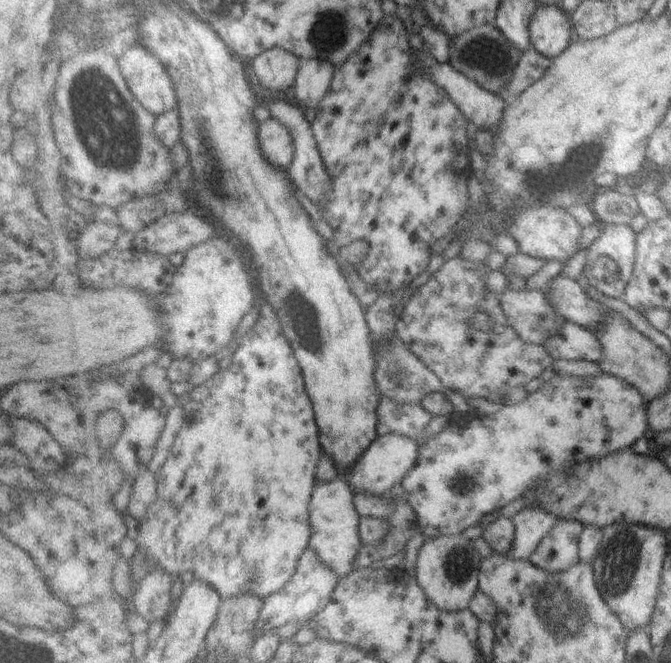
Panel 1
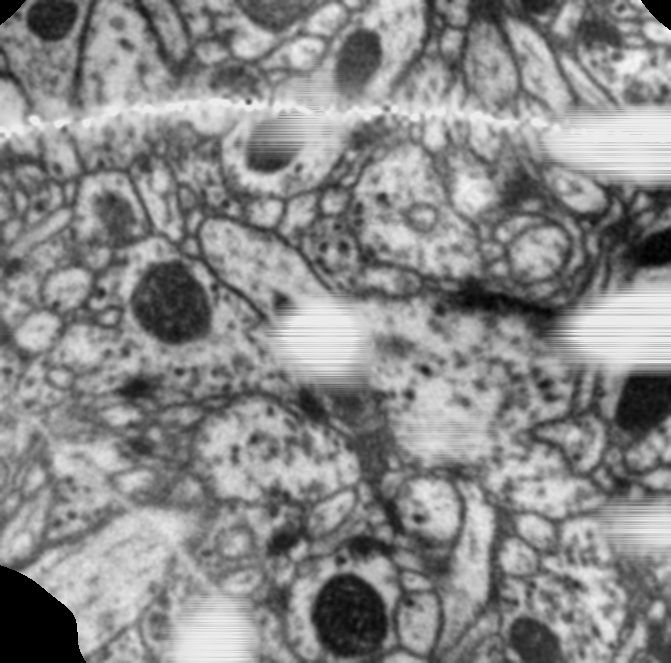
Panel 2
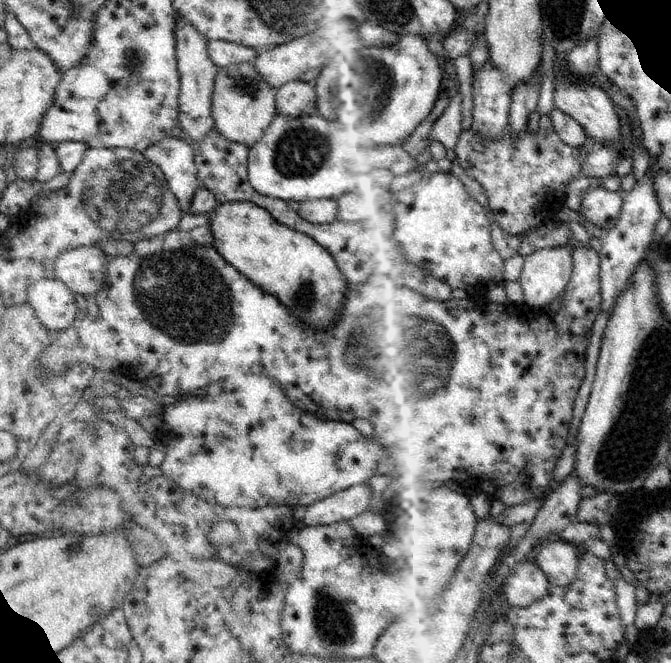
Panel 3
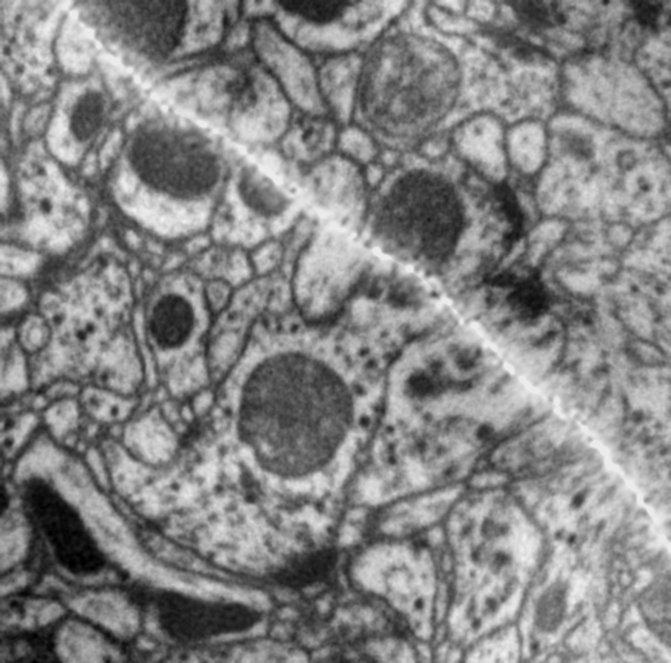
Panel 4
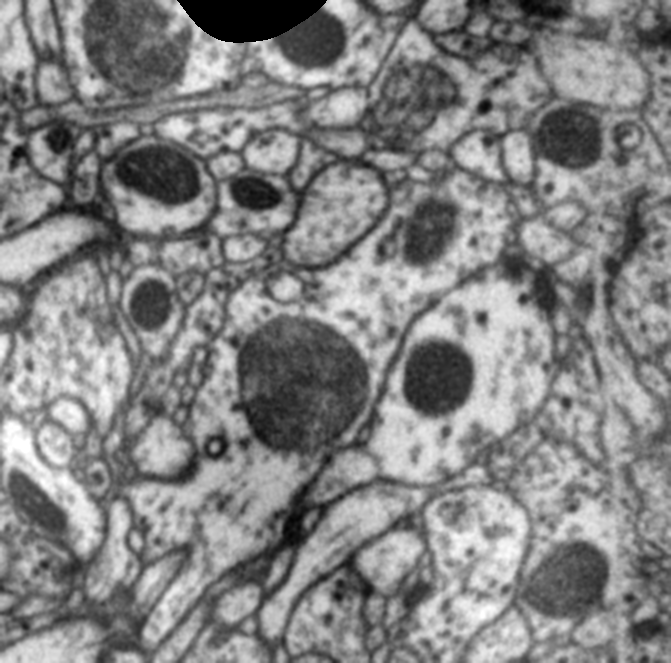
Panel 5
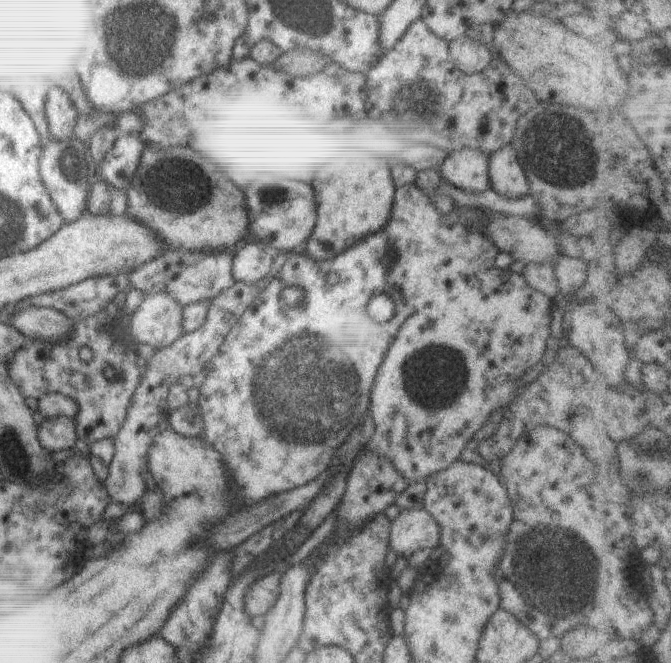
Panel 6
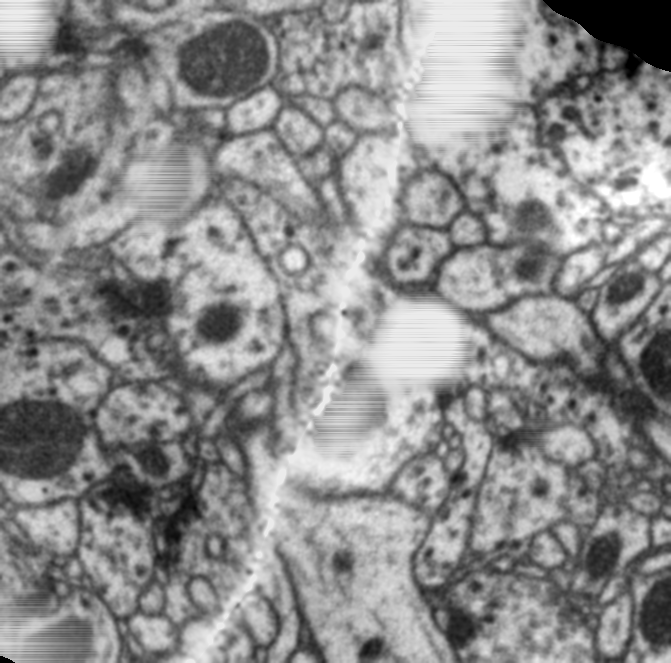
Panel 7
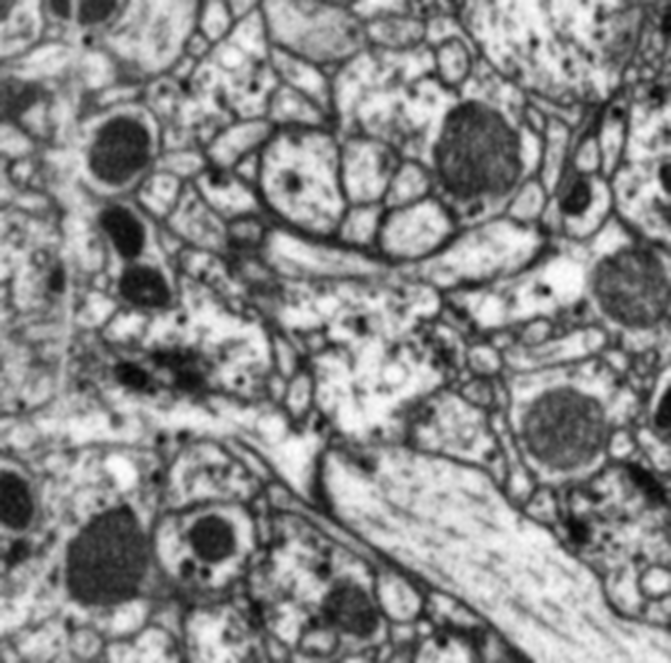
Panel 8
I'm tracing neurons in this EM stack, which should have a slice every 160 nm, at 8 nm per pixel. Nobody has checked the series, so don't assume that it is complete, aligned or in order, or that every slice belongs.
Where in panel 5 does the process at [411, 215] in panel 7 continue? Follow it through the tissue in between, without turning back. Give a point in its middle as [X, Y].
[271, 152]

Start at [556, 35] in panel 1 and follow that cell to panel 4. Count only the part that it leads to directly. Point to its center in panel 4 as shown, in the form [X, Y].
[80, 649]

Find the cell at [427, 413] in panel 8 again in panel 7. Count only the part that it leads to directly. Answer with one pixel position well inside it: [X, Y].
[422, 481]

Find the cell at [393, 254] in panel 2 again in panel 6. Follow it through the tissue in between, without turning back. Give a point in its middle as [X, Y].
[158, 321]

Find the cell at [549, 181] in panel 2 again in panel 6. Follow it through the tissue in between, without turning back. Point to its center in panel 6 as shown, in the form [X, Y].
[57, 434]

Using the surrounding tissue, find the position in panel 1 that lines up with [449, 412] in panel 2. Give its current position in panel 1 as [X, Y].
[358, 183]

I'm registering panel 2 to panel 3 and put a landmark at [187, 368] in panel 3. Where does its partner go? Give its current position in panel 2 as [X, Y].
[193, 375]

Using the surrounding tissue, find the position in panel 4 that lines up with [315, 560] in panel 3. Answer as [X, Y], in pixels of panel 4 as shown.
[507, 515]

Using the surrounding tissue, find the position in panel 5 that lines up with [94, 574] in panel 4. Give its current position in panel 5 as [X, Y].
[109, 585]

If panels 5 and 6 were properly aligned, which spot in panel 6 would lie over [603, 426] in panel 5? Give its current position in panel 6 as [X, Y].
[593, 420]

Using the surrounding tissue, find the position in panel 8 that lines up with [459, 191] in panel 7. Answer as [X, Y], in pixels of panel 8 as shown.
[405, 135]

